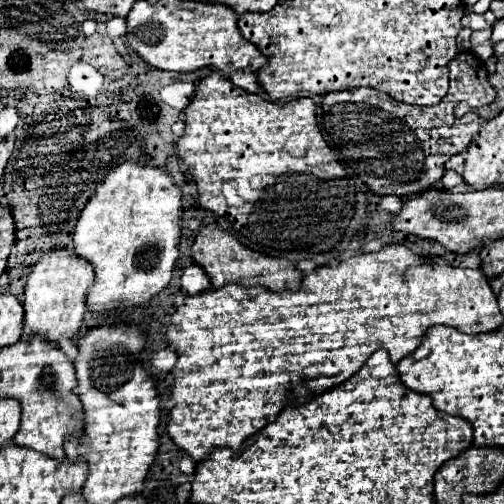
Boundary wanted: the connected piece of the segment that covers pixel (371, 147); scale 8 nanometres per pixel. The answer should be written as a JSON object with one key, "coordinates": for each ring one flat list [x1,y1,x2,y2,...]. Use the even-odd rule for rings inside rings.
{"coordinates":[[459,52,457,58,449,62,449,74,449,92,437,106,401,104,389,94,371,88,325,94,319,128,337,162,353,170,377,196,411,196,435,186,445,174,445,162,453,154,463,152,479,132,481,124,477,108,495,100,495,90,487,80,487,70,473,52],[459,102,471,106,471,110,461,118,455,116,455,106]]}

